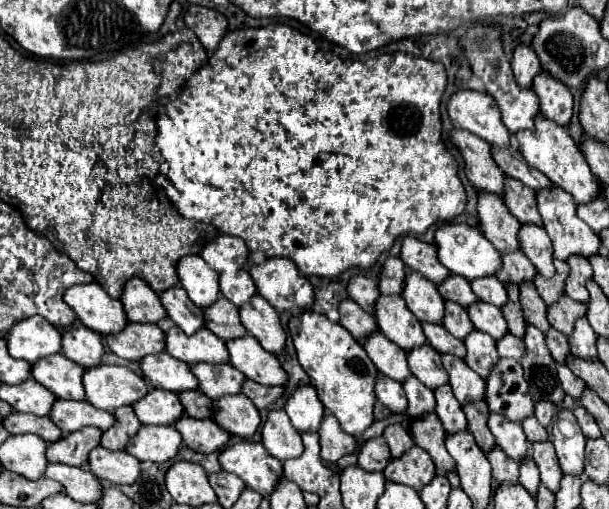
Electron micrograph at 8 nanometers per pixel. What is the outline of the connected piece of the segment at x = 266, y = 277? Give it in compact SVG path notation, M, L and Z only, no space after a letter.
M267 258L249 268L257 294L261 294L279 314L299 312L313 304L313 288L299 276L297 266L285 258Z

